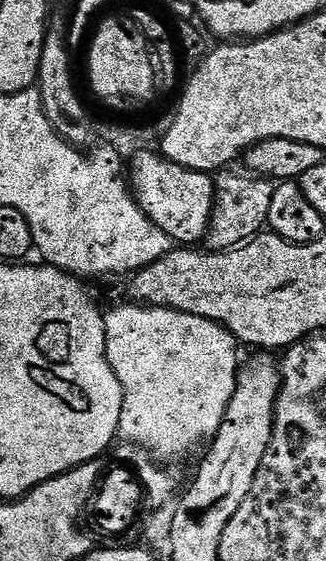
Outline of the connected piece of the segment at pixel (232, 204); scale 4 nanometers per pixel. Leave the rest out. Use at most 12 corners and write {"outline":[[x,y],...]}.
{"outline":[[223,169],[204,243],[230,251],[268,224],[275,184]]}

